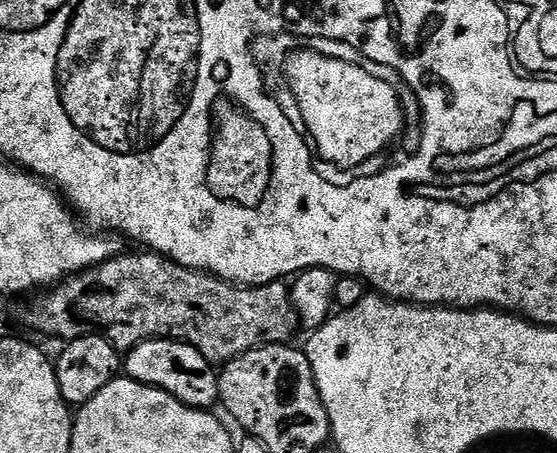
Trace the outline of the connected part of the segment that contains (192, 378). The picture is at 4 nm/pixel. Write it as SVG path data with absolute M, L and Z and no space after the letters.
M144 340L142 344L137 344L134 348L129 349L123 360L123 372L128 379L163 390L192 408L212 409L214 407L212 404L216 405L221 395L217 385L218 369L210 364L207 358L203 358L203 354L199 354L199 350L195 350L195 346L184 344L182 340Z

